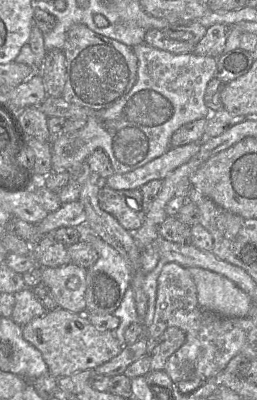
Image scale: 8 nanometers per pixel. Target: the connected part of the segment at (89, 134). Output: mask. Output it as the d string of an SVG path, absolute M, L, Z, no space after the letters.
M145 43L132 49L138 59L134 86L111 107L92 111L82 129L51 137L52 171L67 171L85 164L92 152L102 149L116 174L131 172L167 152L173 133L182 125L210 116L204 94L208 82L215 77L216 58L173 54Z

